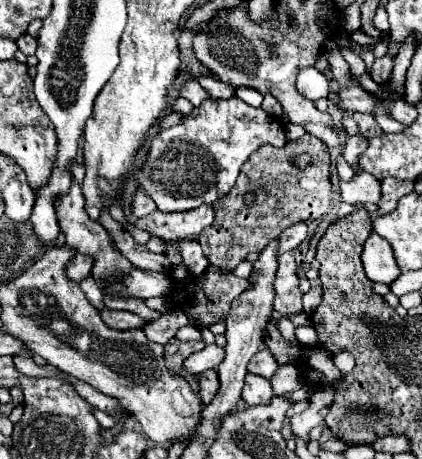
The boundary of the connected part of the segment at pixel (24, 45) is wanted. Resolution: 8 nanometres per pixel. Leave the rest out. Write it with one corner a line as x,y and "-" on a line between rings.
28,33
20,35
20,37
16,39
16,45
18,45
18,49
20,49
24,55
34,55
34,51
36,51
36,39
30,37

